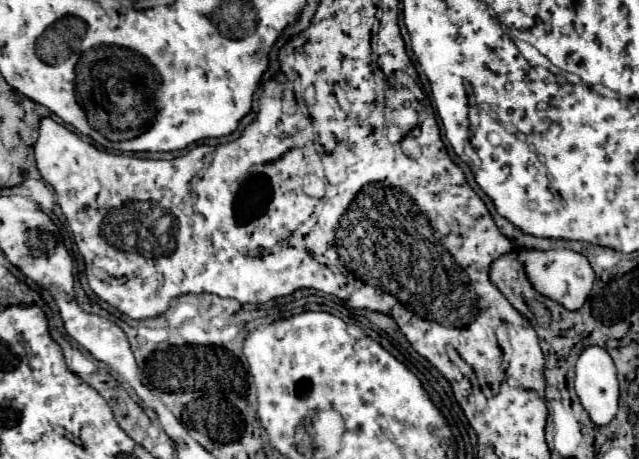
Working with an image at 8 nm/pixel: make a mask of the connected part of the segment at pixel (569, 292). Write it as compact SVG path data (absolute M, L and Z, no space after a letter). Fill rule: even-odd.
M518 250L518 260L526 264L526 274L533 283L534 288L547 298L556 300L568 310L580 308L594 284L594 272L588 260L572 250L548 250L548 252L526 252Z

